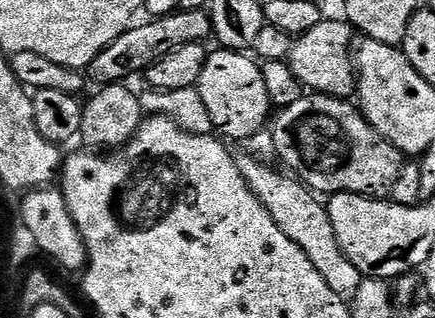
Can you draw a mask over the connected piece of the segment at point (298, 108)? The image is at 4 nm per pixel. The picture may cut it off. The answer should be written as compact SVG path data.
M322 93L303 95L296 103L281 110L273 118L272 129L273 125L274 149L287 165L283 166L318 195L358 193L361 197L385 198L404 164L404 154L381 137L349 100L341 97L325 97Z

